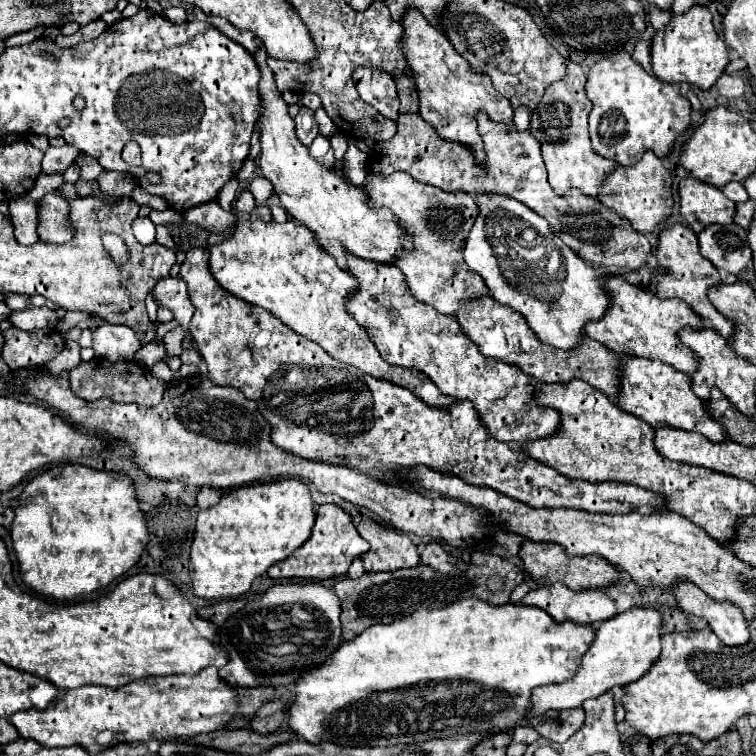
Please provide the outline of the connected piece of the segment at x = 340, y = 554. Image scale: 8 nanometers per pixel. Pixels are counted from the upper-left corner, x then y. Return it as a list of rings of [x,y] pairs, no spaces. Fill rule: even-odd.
[[[320,505],[312,537],[302,547],[298,547],[288,559],[272,565],[268,569],[268,575],[272,579],[298,577],[298,579],[318,579],[318,581],[340,577],[340,575],[346,575],[350,563],[356,557],[364,555],[368,549],[370,549],[368,543],[360,537],[360,533],[352,523],[352,517],[344,513],[344,509],[340,509],[338,505]]]

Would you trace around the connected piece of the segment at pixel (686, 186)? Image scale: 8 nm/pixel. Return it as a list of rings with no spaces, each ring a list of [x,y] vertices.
[[[686,177],[680,181],[680,213],[694,233],[704,231],[704,227],[722,223],[730,225],[734,221],[736,205],[718,189],[696,177]]]

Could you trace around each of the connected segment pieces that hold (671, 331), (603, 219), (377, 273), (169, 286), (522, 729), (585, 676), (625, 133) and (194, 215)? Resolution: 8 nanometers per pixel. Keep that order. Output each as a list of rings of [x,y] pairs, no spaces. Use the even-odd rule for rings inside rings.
[[[622,277],[606,279],[606,287],[612,291],[612,311],[596,323],[588,323],[586,335],[600,341],[616,355],[632,355],[646,359],[660,359],[682,373],[696,373],[698,359],[690,347],[680,341],[680,331],[684,327],[704,329],[702,319],[684,303],[682,299],[660,299],[644,289],[638,289],[624,281]]]
[[[482,113],[478,119],[478,127],[488,155],[486,165],[480,165],[472,157],[472,151],[468,151],[464,145],[440,139],[436,135],[436,129],[430,127],[430,123],[426,123],[420,115],[400,115],[396,135],[388,141],[374,143],[374,149],[370,153],[370,171],[382,175],[406,171],[416,181],[440,187],[444,191],[468,191],[470,195],[490,191],[512,197],[548,219],[554,235],[558,235],[584,261],[608,269],[642,269],[648,255],[652,253],[650,241],[642,233],[634,231],[628,219],[622,219],[612,209],[604,207],[598,199],[586,197],[580,191],[570,191],[564,197],[556,195],[546,181],[540,143],[536,143],[530,131],[520,133],[514,127],[492,123],[488,115]]]
[[[354,255],[346,257],[348,269],[360,287],[348,301],[348,311],[368,331],[370,341],[386,363],[418,369],[428,375],[444,395],[472,401],[488,431],[498,441],[524,445],[528,441],[552,437],[560,429],[560,413],[554,407],[540,407],[536,401],[538,381],[516,365],[484,357],[454,317],[442,315],[434,307],[412,297],[400,269],[366,263],[366,259],[356,259]]]
[[[180,277],[160,279],[160,283],[156,283],[156,287],[152,291],[156,295],[156,303],[170,307],[174,313],[174,319],[182,327],[188,327],[188,323],[194,315],[194,307],[192,307],[192,301],[188,299],[186,283]]]
[[[528,723],[516,727],[516,731],[512,733],[512,739],[514,739],[514,741],[522,741],[522,743],[528,743],[528,745],[534,743],[538,737],[540,737],[540,735],[536,733],[536,729],[534,729],[532,725],[528,725]]]
[[[634,607],[626,613],[620,613],[600,623],[590,649],[584,653],[582,663],[576,669],[576,675],[564,683],[550,683],[536,687],[530,697],[526,719],[540,717],[548,711],[582,707],[582,703],[590,697],[598,697],[616,685],[628,685],[638,681],[660,655],[660,623],[662,617],[658,611],[640,607]]]
[[[624,50],[610,53],[590,69],[588,83],[586,83],[586,95],[594,103],[588,117],[592,149],[600,157],[612,159],[618,165],[634,165],[636,161],[640,161],[644,151],[654,151],[660,159],[664,159],[670,153],[670,149],[674,147],[676,139],[680,135],[684,135],[690,127],[692,107],[686,97],[680,97],[678,85],[664,83],[658,77],[646,73]]]
[[[208,201],[202,203],[200,207],[192,207],[190,211],[184,213],[184,219],[208,233],[230,233],[234,231],[236,225],[234,213],[224,211],[216,201]]]

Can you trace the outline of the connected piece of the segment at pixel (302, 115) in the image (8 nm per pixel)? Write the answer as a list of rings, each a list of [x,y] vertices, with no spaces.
[[[302,107],[294,121],[296,121],[296,137],[300,139],[300,143],[304,143],[306,147],[310,147],[312,141],[314,141],[314,137],[318,135],[318,123],[314,119],[314,111]]]

